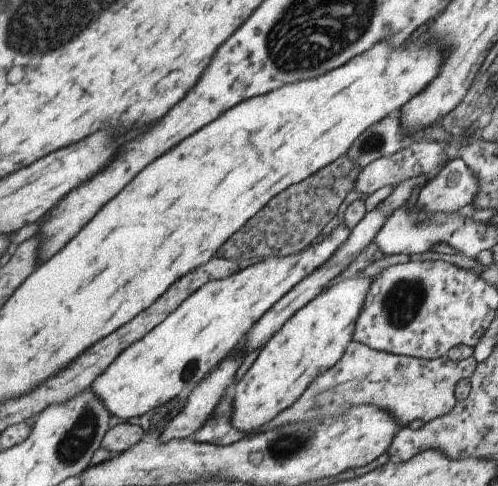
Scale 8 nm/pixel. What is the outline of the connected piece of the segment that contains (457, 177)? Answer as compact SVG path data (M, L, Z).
M456 157L440 170L440 174L427 182L418 196L418 208L424 212L455 213L474 202L480 182L476 174Z

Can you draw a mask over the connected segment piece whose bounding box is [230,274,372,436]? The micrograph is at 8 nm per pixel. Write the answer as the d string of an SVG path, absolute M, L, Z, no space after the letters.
M363 274L334 282L314 300L300 308L268 340L248 372L230 391L232 400L232 426L246 435L258 432L302 396L304 390L326 370L344 356L346 346L353 341L354 326L364 308L364 298L372 286L372 277Z

